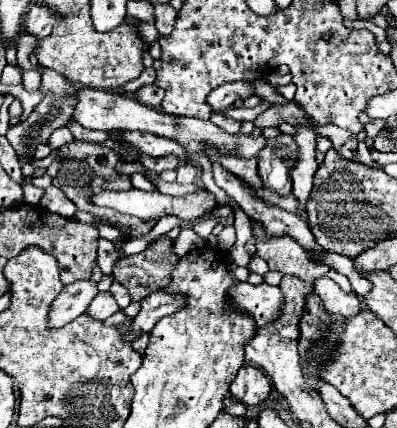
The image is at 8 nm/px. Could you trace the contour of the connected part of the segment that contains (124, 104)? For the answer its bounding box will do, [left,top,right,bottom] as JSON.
[74,89,264,157]

